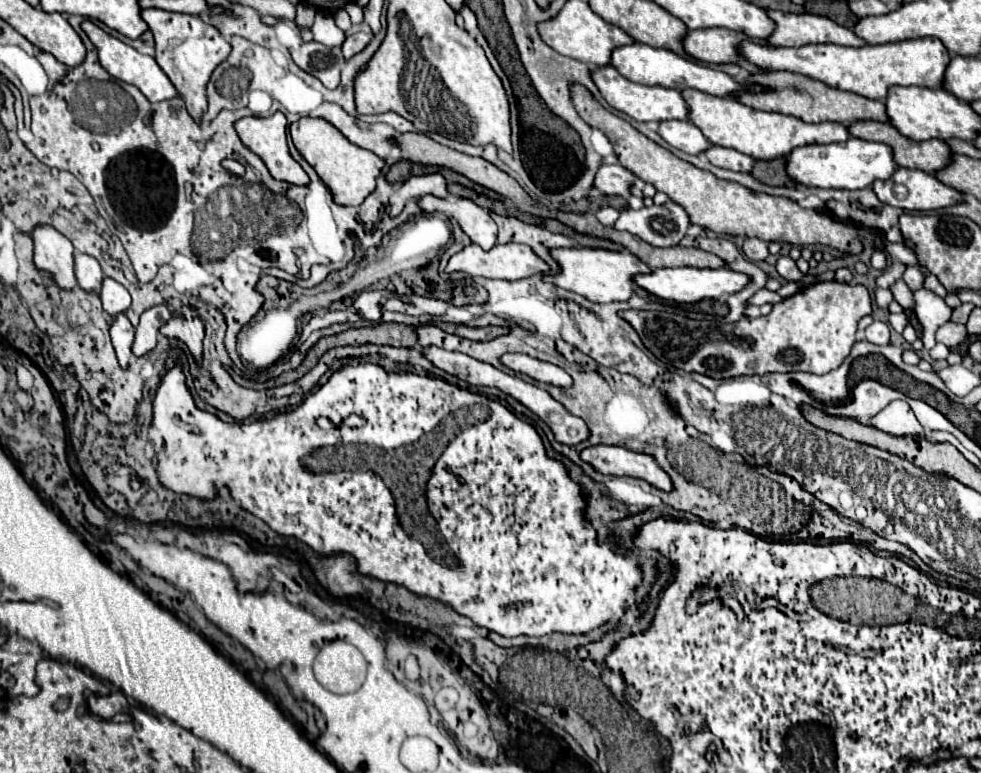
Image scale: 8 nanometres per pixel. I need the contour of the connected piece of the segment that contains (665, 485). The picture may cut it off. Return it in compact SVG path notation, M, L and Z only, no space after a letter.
M596 445L588 447L582 453L582 459L594 465L600 473L604 475L618 475L618 477L636 477L636 479L646 479L650 485L662 489L662 491L672 491L672 479L654 463L652 455L646 453L636 453L626 447L608 447L608 445Z

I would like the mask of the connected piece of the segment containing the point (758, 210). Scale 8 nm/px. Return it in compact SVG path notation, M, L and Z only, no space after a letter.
M570 83L570 97L572 105L578 111L578 115L590 125L600 129L608 141L614 147L614 153L622 167L632 171L638 179L650 183L656 187L656 191L666 193L674 203L682 205L686 213L690 215L690 221L712 229L714 233L726 233L726 235L742 235L742 237L758 237L762 241L786 241L792 245L812 245L822 243L830 245L842 253L860 253L862 243L858 239L856 227L847 222L834 219L830 214L816 209L804 209L796 201L786 197L774 197L766 193L750 191L748 187L732 181L718 179L710 171L702 171L676 155L672 155L668 149L660 147L658 143L644 137L640 131L636 131L630 123L616 117L608 109L604 109L590 91L580 83Z

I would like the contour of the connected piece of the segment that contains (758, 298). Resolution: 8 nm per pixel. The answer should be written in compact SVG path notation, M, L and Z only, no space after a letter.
M762 289L762 291L758 291L752 299L750 299L750 305L754 305L754 307L760 307L760 305L764 305L764 303L780 303L780 301L784 301L784 297L780 297L778 293L772 293L772 291L768 291L768 289Z

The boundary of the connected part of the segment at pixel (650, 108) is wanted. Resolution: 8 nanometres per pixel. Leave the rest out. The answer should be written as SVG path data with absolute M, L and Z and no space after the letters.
M612 65L610 67L600 67L592 73L592 79L594 83L598 85L602 97L606 99L606 103L616 109L616 111L622 111L626 115L630 115L632 119L636 121L644 121L644 123L650 123L650 121L656 121L656 123L662 123L662 121L670 121L670 119L678 119L678 121L686 121L688 119L688 105L686 101L682 99L680 95L680 89L666 89L666 87L646 87L646 85L638 85L638 83L632 83L628 81L626 77L622 77Z

